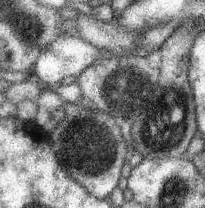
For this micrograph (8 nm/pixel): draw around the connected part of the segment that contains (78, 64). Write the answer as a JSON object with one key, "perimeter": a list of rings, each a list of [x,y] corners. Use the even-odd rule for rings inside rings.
{"perimeter":[[[67,32],[54,40],[44,54],[40,54],[35,78],[46,84],[60,84],[68,76],[79,77],[94,62],[115,55],[111,50],[98,48]]]}

